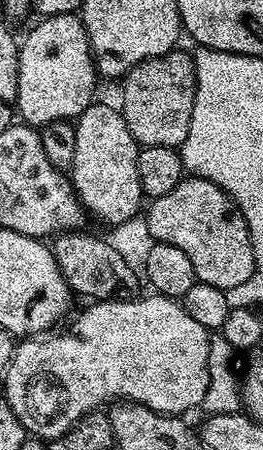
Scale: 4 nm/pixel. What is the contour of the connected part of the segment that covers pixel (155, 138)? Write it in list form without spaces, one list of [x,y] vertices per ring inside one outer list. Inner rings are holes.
[[[183,48],[166,52],[162,56],[154,56],[142,64],[129,70],[122,79],[124,91],[120,94],[119,109],[126,120],[126,128],[134,136],[141,147],[170,146],[179,148],[186,140],[186,132],[190,132],[190,116],[194,112],[194,92],[196,91],[196,59]]]

